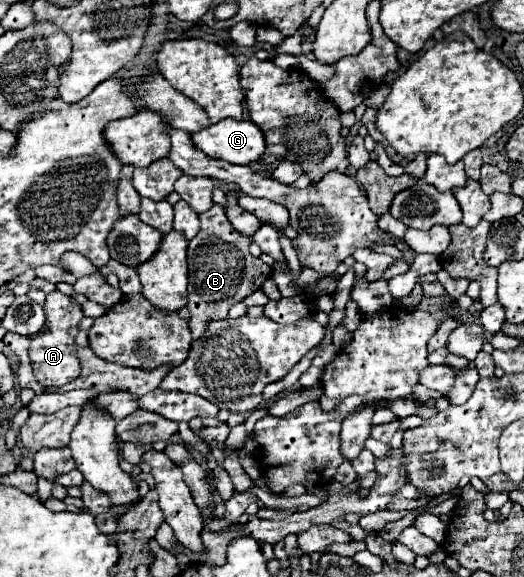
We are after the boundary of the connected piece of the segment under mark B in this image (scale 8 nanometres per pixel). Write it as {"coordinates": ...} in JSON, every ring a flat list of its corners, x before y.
{"coordinates":[[214,204,210,210,200,214,200,232,188,244,188,310,190,310,190,332,192,338,200,338,208,328,208,322,224,320,232,304,244,300,268,280,270,266,248,252,250,238,236,234,228,222,224,208]]}

